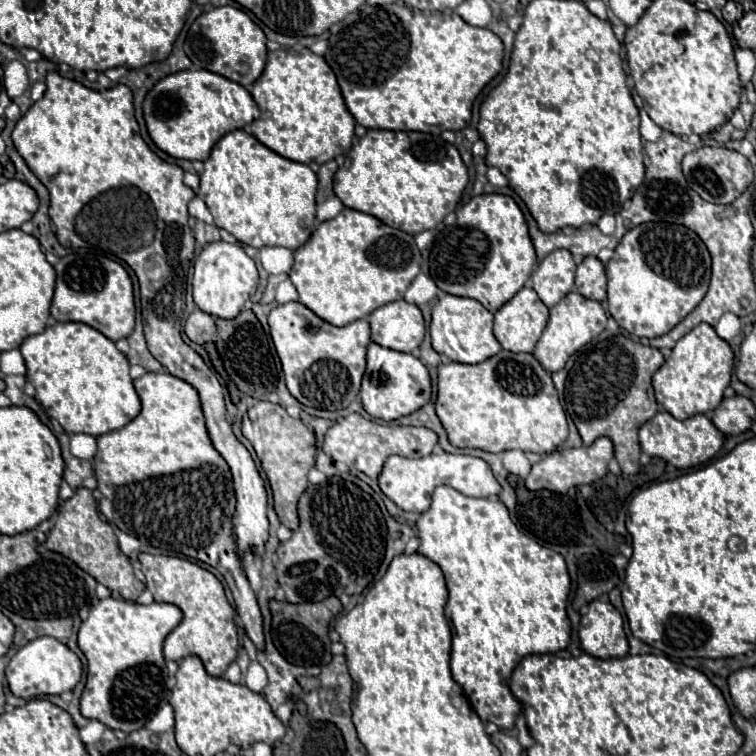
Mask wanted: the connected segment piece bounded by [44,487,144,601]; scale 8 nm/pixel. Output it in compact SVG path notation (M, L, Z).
M78 487L74 497L70 497L68 501L64 501L58 507L56 523L50 529L50 533L44 541L44 547L48 551L56 551L56 553L68 557L80 569L84 569L88 575L92 575L98 583L108 587L112 593L118 593L126 601L136 601L136 597L144 589L144 583L140 583L134 577L128 557L120 551L112 525L106 523L104 519L100 519L92 491L88 491L84 487Z

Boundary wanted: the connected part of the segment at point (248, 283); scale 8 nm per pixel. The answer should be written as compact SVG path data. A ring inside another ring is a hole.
M226 241L208 243L194 263L192 295L194 303L204 311L220 319L234 319L244 303L254 295L258 287L258 271L254 261L242 251L242 247L230 245Z

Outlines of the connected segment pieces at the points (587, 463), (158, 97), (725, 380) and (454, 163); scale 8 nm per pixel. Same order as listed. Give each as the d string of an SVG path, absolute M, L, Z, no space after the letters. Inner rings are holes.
M608 437L596 439L590 447L578 447L578 449L560 449L550 455L546 455L542 461L532 465L530 475L526 477L526 487L536 489L548 489L554 493L566 493L570 487L594 483L602 479L608 473L608 461L614 457L612 441Z
M206 69L180 71L160 79L144 97L144 119L150 139L174 159L206 161L212 145L226 133L256 119L256 101L238 83Z
M708 323L696 325L672 349L670 359L654 373L652 385L658 405L676 419L688 419L698 413L714 411L722 401L722 393L730 383L734 353L730 345L716 335Z
M370 129L348 151L344 165L336 171L334 193L346 207L416 235L434 229L456 209L466 183L468 171L458 149L442 137L414 131Z

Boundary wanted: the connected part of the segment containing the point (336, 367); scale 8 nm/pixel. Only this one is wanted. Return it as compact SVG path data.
M302 303L278 305L268 315L270 335L282 361L286 387L302 405L314 409L346 409L360 391L360 379L366 369L366 347L370 343L370 325L358 319L346 327L334 327L316 317Z

